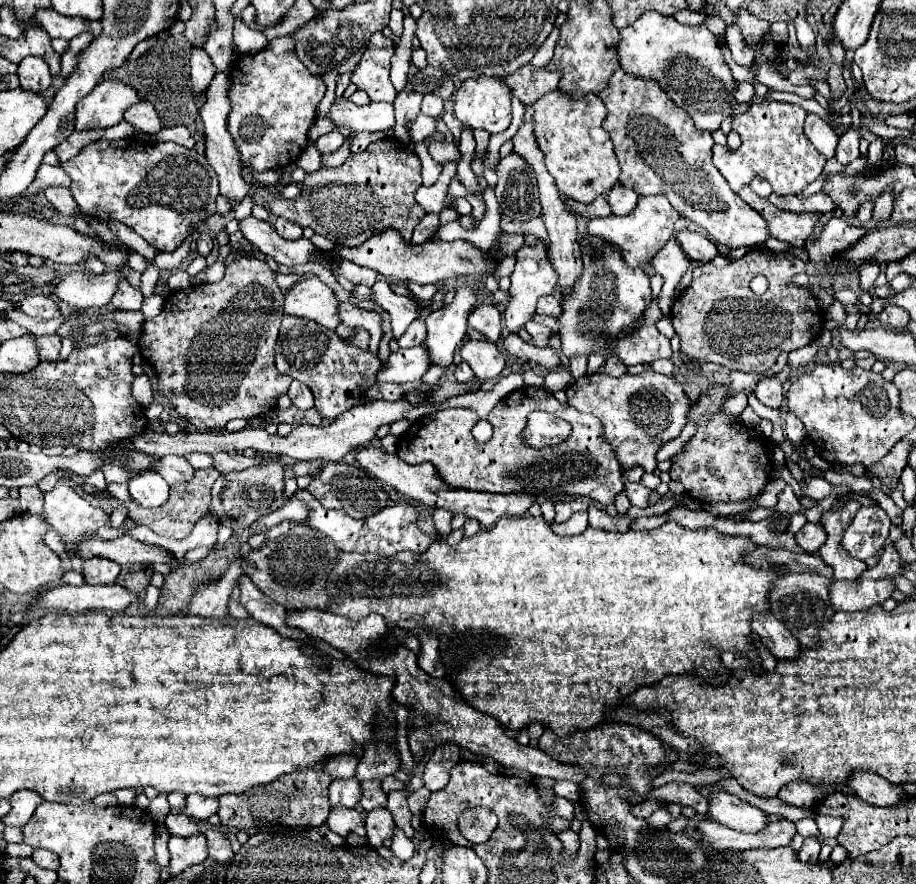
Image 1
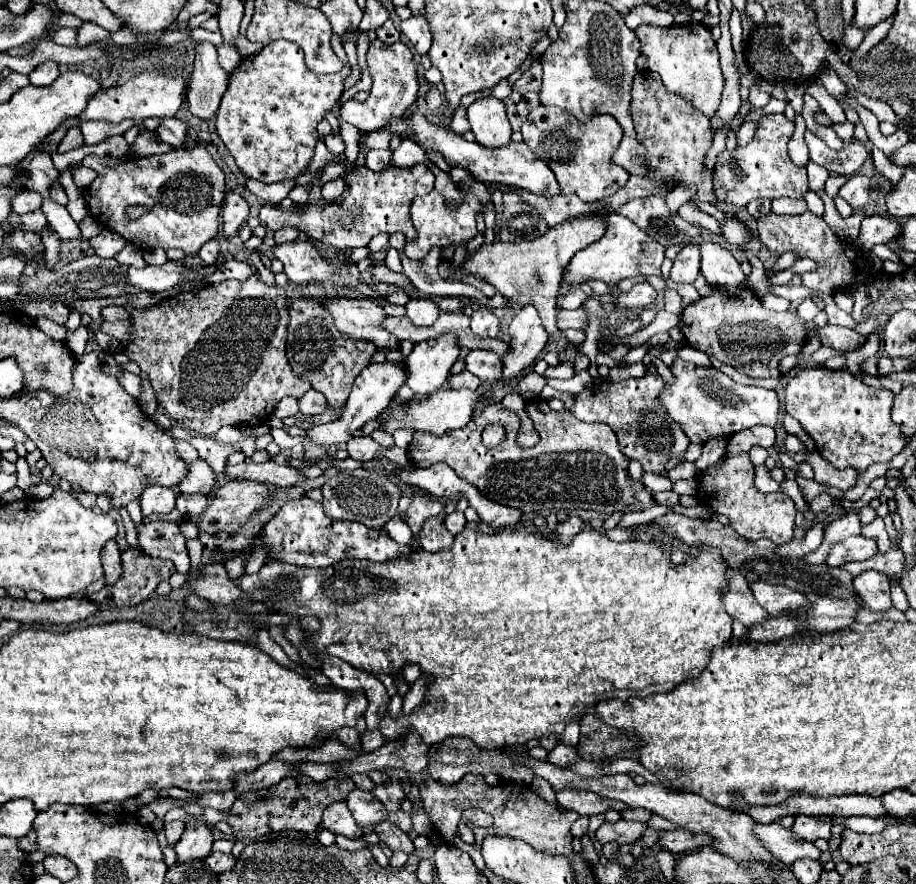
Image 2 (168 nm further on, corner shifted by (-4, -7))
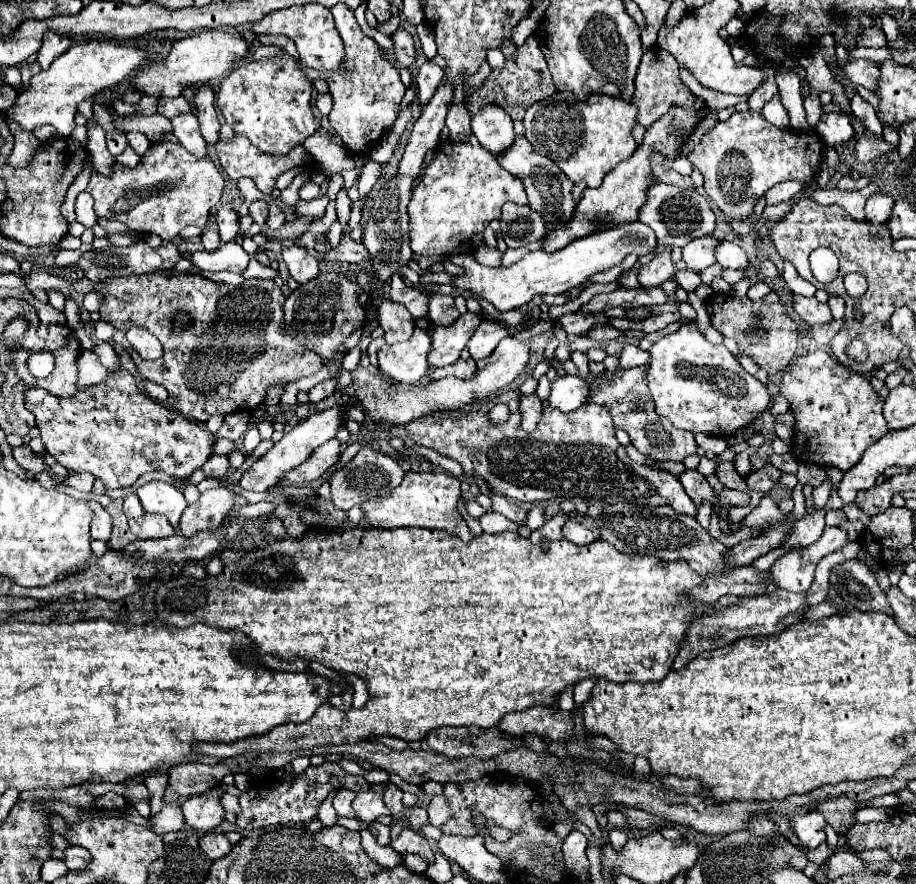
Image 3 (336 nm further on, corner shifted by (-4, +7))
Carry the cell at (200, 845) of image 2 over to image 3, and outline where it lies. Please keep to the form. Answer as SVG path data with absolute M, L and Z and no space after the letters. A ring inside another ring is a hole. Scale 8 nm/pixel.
M211 789L203 795L197 797L189 797L181 809L185 815L185 823L195 829L195 831L213 831L225 817L225 809L221 807L219 799L221 799L221 791Z

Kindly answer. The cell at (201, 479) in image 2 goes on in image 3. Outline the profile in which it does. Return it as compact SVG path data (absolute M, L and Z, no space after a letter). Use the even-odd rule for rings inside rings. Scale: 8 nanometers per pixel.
M211 455L209 461L201 467L201 471L205 473L205 477L213 477L213 479L223 479L225 471L227 471L227 457L225 455Z

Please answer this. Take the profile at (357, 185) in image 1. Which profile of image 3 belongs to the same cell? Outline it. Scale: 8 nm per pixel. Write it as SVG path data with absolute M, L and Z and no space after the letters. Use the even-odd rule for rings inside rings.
M255 201L255 203L249 205L249 215L251 215L253 221L257 221L259 225L265 223L267 213L269 213L269 205L267 205L267 201Z

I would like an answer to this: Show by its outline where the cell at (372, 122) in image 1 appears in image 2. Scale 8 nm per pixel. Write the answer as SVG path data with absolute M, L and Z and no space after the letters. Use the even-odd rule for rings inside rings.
M419 111L411 115L411 127L405 123L403 117L399 117L399 119L395 119L395 123L387 125L387 129L399 133L401 137L417 135L423 149L441 151L451 167L463 167L463 169L467 169L477 179L487 179L491 183L507 183L511 187L525 189L525 191L531 191L531 193L537 193L537 195L547 195L547 197L553 197L553 195L561 193L559 191L559 183L557 183L553 171L543 161L539 161L533 155L533 151L523 141L521 143L513 143L511 141L507 147L487 149L487 147L481 147L475 141L471 141L471 143L465 141L459 133L453 133L451 129L443 129L439 125L429 123Z

